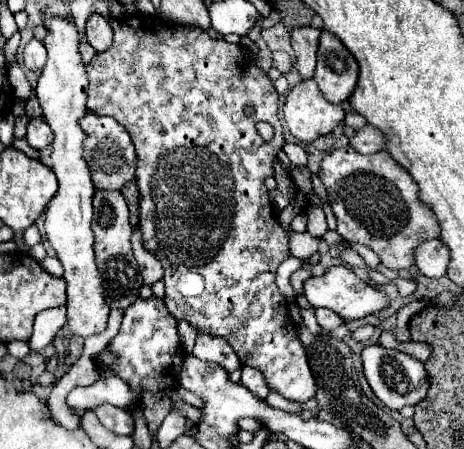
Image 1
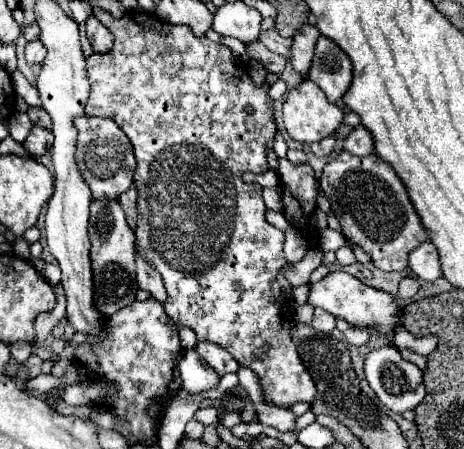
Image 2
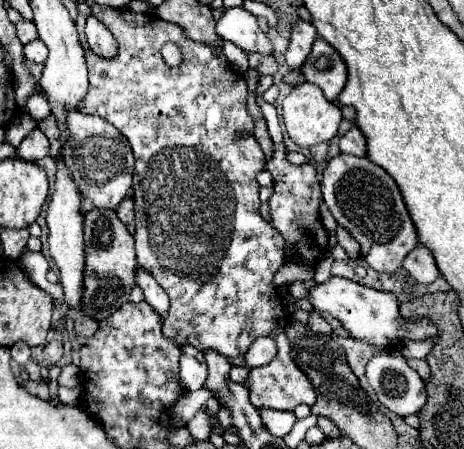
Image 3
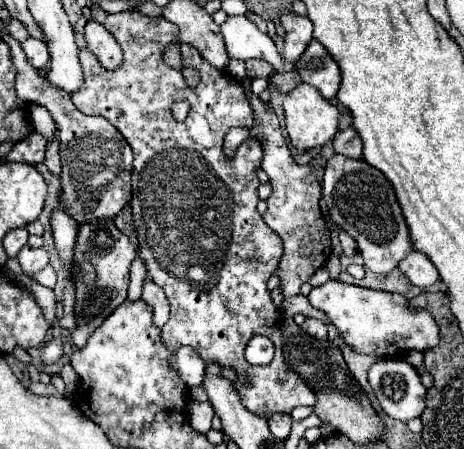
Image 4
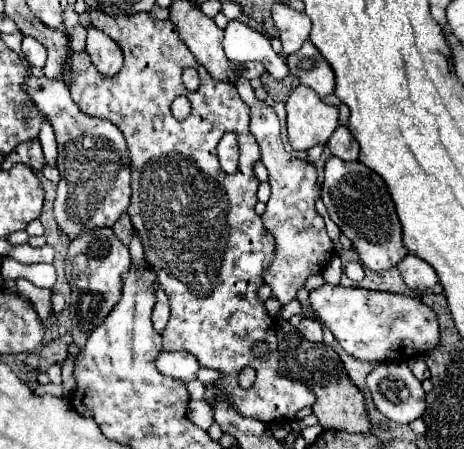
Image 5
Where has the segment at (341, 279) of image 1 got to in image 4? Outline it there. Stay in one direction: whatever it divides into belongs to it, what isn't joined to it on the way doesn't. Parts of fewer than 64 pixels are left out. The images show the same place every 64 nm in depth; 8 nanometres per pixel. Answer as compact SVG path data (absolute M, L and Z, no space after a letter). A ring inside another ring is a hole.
M328 280L326 284L312 288L308 296L310 304L322 310L330 324L336 326L340 338L358 354L370 354L376 358L396 356L404 358L410 350L428 350L438 344L438 324L428 310L410 308L402 294L368 290L338 280Z

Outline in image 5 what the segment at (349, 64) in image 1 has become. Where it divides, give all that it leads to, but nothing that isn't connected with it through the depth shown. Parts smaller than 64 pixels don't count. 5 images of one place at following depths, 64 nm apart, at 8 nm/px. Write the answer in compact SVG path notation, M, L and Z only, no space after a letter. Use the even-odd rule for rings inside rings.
M304 42L300 50L286 56L290 74L298 76L300 84L312 88L318 96L328 96L334 90L334 76L328 68L328 62L316 52L312 42Z

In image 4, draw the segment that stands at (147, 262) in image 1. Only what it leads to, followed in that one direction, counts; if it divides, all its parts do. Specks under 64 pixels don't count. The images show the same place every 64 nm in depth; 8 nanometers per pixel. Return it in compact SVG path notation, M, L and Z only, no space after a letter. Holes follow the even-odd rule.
M144 282L142 298L152 306L154 310L154 324L162 328L168 322L168 300L164 296L164 290L154 282Z

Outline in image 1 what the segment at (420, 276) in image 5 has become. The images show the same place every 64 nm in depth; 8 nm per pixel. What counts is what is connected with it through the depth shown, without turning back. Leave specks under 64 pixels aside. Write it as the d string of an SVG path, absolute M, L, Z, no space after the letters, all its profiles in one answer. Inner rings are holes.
M428 240L414 250L414 264L428 278L440 278L446 274L448 248L440 240Z

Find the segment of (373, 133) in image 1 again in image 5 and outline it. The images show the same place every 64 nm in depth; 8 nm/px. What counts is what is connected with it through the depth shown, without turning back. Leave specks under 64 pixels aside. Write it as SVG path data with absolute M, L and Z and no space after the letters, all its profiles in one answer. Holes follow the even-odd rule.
M338 126L338 130L328 140L330 154L340 160L358 160L358 144L346 126Z

